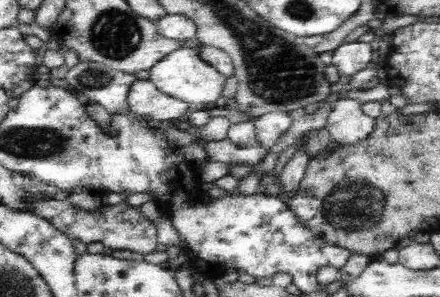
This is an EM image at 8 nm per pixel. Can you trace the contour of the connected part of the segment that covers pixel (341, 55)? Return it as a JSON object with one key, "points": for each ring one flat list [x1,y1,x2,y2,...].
{"points":[[360,41,343,43,330,52,326,59,336,66,341,76,352,76,370,66,374,49,374,43]]}

